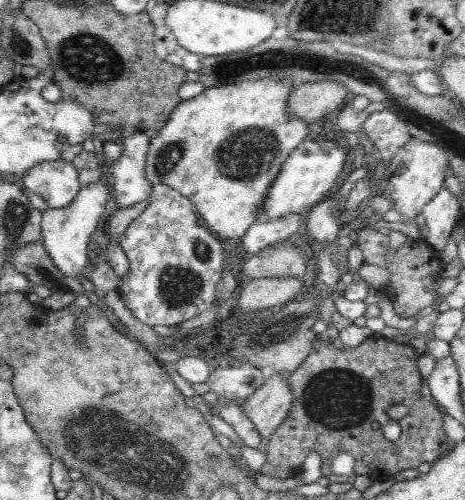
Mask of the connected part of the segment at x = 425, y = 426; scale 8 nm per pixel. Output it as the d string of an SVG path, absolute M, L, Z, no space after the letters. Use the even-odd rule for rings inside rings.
M377 335L354 347L336 348L320 339L313 340L313 348L307 358L288 376L288 383L294 396L290 413L277 430L258 446L259 452L266 456L266 462L259 473L277 478L294 478L300 474L308 454L320 455L323 460L322 472L329 477L331 483L348 480L345 475L335 475L330 471L330 463L338 454L352 454L355 458L356 474L371 474L375 480L381 478L381 482L387 480L387 476L393 476L400 470L407 470L407 467L418 467L422 462L429 462L432 465L449 448L448 438L443 429L443 417L421 416L425 403L419 395L421 378L415 349L407 343L395 343ZM401 403L408 407L408 414L398 420L402 434L396 442L387 441L383 437L381 426L385 426L393 418L385 418L385 414L389 406Z

